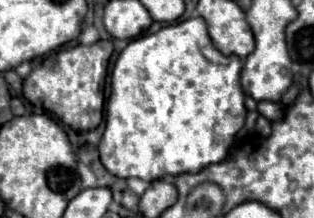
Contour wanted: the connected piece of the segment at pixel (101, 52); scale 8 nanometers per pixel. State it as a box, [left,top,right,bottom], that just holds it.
[23,40,111,130]

